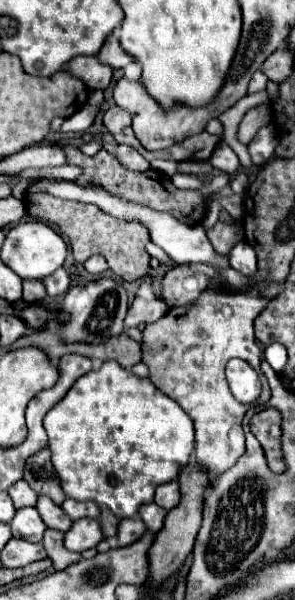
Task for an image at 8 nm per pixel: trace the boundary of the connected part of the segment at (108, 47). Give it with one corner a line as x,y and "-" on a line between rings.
113,34
107,36
107,40
105,40
101,52
97,54
97,58
99,58
101,62
109,64
111,68
125,68
129,62
133,62
133,56
129,56
129,54
121,48
117,36
113,36

